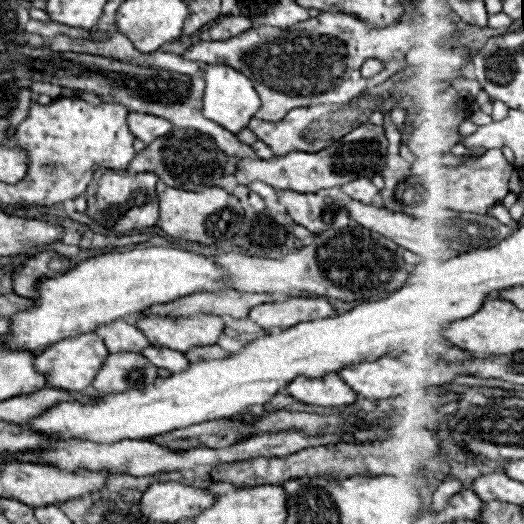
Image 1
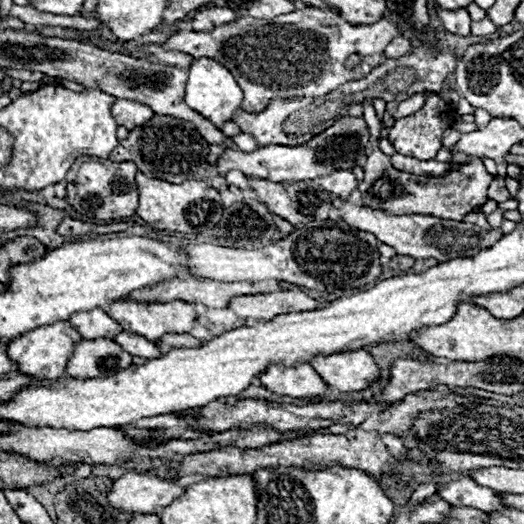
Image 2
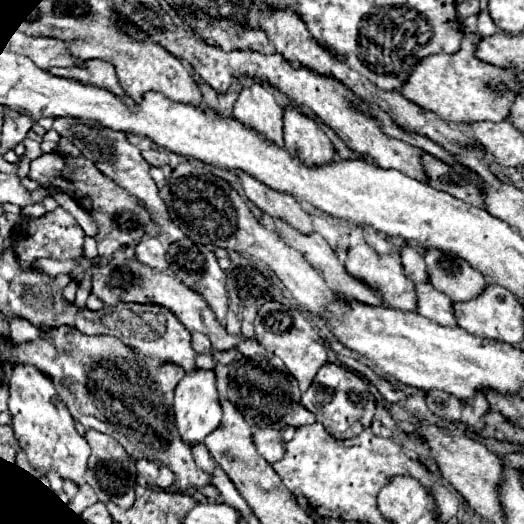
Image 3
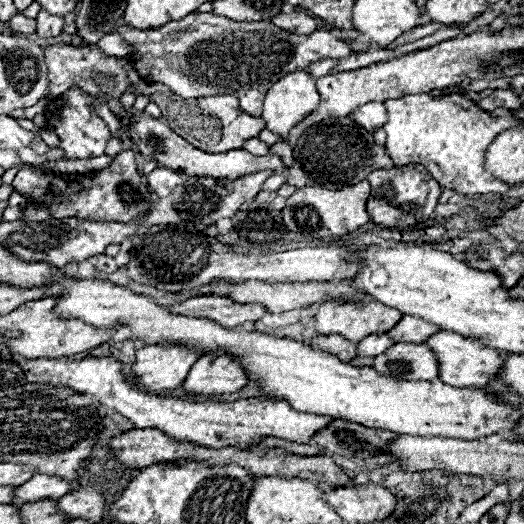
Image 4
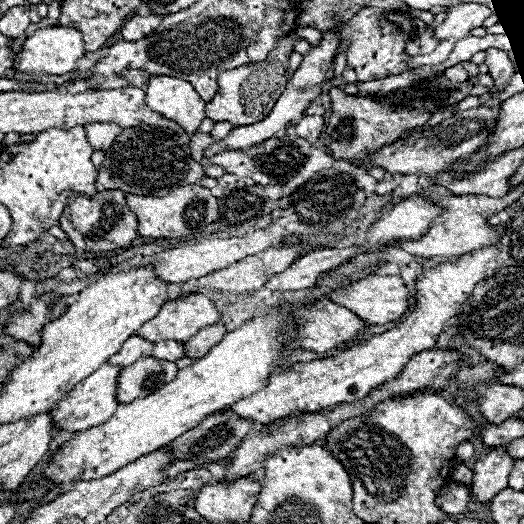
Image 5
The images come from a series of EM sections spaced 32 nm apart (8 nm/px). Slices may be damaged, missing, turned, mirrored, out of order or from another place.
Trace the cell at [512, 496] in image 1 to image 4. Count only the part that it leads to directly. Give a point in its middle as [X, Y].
[46, 488]

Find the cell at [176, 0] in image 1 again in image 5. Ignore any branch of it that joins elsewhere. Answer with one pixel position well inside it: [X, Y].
[52, 50]

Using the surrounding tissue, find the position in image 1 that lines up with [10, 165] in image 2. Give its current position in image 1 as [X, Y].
[30, 179]

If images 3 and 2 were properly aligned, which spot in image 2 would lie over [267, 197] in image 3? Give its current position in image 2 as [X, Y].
[287, 305]

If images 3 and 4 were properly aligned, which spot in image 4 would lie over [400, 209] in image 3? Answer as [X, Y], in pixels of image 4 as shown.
[324, 382]

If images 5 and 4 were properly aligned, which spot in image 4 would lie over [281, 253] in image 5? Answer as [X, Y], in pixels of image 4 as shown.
[237, 287]

